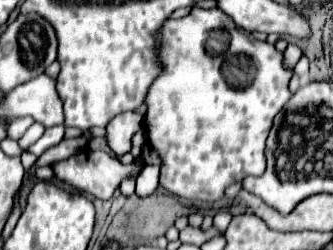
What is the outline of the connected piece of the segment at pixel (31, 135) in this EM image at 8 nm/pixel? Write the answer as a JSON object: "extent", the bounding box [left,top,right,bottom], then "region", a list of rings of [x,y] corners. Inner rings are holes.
{"extent":[18,122,46,150],"region":[[[34,122],[34,124],[28,128],[28,132],[26,132],[26,134],[24,134],[24,136],[18,140],[20,148],[22,148],[22,150],[26,150],[28,146],[32,146],[32,144],[34,144],[34,142],[36,142],[36,140],[38,140],[42,134],[44,134],[44,130],[46,130],[46,128],[42,128],[42,124]]]}

